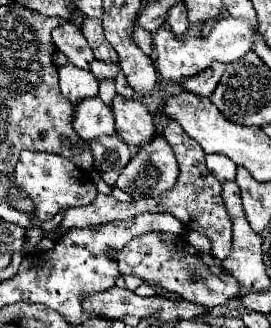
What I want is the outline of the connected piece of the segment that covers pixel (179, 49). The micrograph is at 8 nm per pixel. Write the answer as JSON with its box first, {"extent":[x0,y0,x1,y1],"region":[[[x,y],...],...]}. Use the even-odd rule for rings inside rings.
{"extent":[154,18,252,80],"region":[[[220,18],[216,20],[216,26],[212,30],[210,36],[193,37],[192,38],[178,38],[174,36],[174,32],[168,26],[162,26],[158,32],[154,32],[154,50],[156,50],[156,68],[158,72],[168,78],[168,80],[176,80],[182,76],[192,76],[204,68],[208,68],[214,60],[218,62],[234,62],[238,58],[242,58],[252,44],[252,30],[250,24],[242,18]]]}

